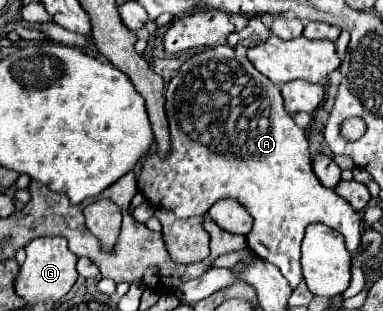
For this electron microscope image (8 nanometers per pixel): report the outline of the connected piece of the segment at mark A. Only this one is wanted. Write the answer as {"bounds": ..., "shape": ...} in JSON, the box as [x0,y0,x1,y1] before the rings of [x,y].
{"bounds":[138,45,360,287],"shape":[[[216,45],[212,49],[206,49],[194,57],[190,57],[178,71],[178,75],[168,83],[166,87],[166,117],[168,117],[168,125],[170,125],[170,139],[172,139],[172,147],[170,147],[170,153],[166,157],[160,157],[158,151],[156,153],[148,153],[144,159],[142,159],[142,171],[140,171],[140,177],[138,177],[138,189],[140,193],[154,205],[154,207],[168,207],[170,211],[174,211],[180,219],[188,219],[188,217],[200,217],[204,215],[216,201],[220,199],[236,199],[240,201],[248,213],[254,217],[254,227],[252,231],[248,233],[248,247],[264,261],[276,265],[280,269],[280,273],[286,277],[286,281],[290,283],[290,287],[296,287],[300,281],[302,281],[302,269],[300,269],[300,245],[302,245],[302,239],[304,239],[304,233],[306,233],[306,227],[312,225],[312,223],[322,223],[334,231],[338,231],[342,237],[344,237],[344,245],[350,253],[354,253],[360,245],[360,215],[344,201],[340,199],[340,195],[336,195],[334,189],[328,189],[324,187],[318,177],[314,175],[312,171],[312,155],[308,151],[308,141],[306,141],[306,135],[304,131],[294,123],[294,119],[286,113],[284,105],[282,105],[282,95],[280,95],[280,87],[274,85],[268,77],[264,77],[262,73],[256,75],[256,69],[254,65],[246,59],[246,57],[238,57],[234,53],[234,49],[230,45]]]}

